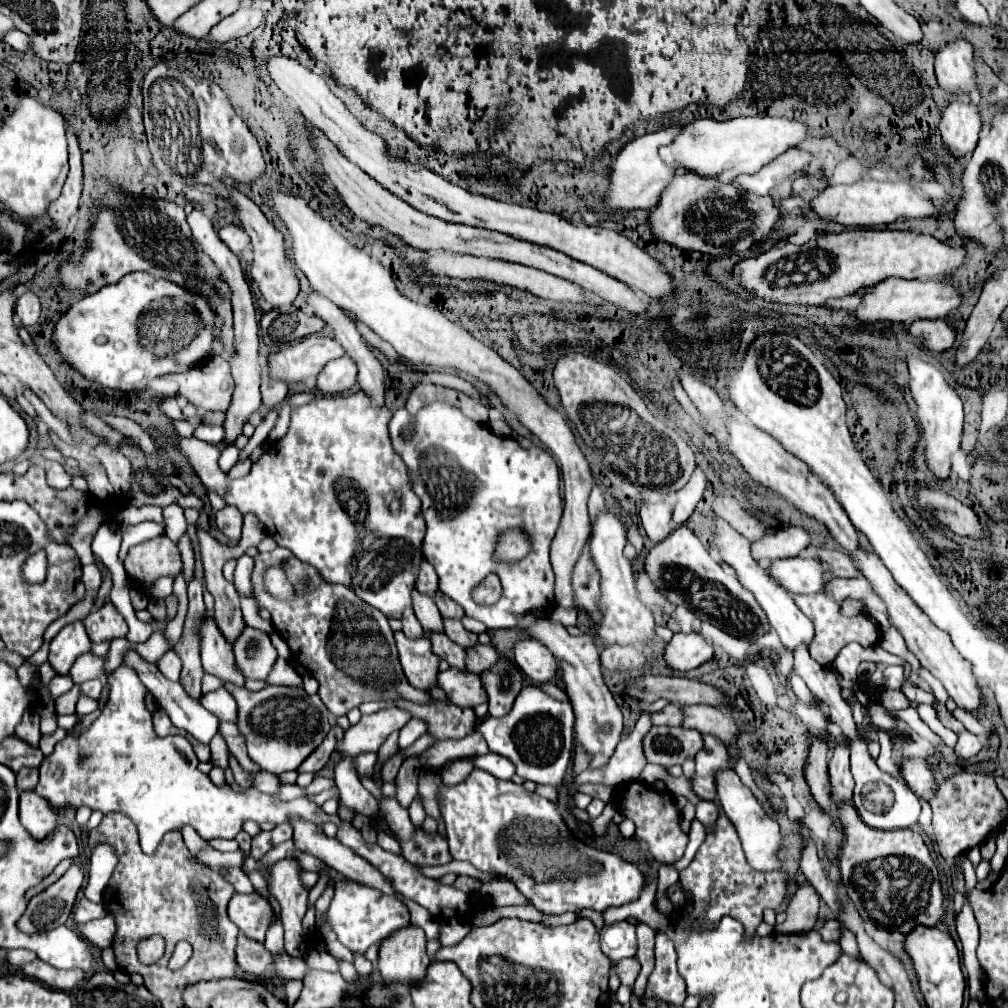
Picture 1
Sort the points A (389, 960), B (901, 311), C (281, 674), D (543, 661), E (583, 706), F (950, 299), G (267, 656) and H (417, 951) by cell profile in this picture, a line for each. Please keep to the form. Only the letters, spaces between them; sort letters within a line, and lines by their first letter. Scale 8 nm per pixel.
A H
B F
C
D
E
G

